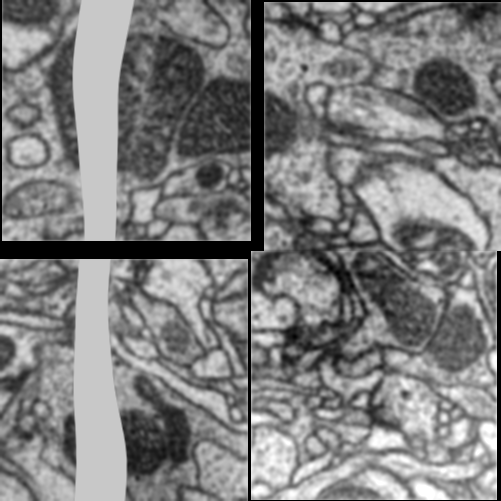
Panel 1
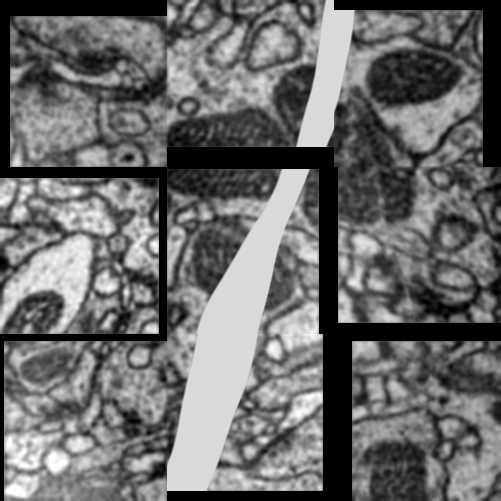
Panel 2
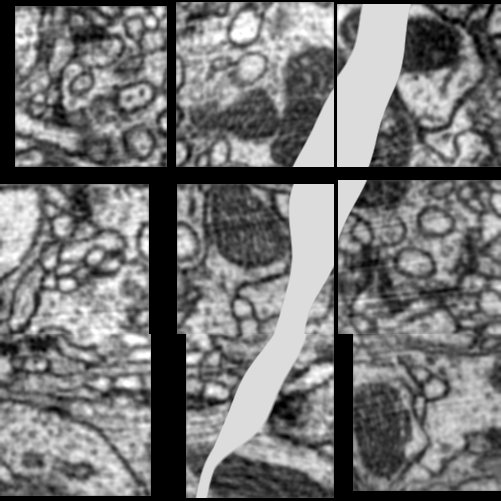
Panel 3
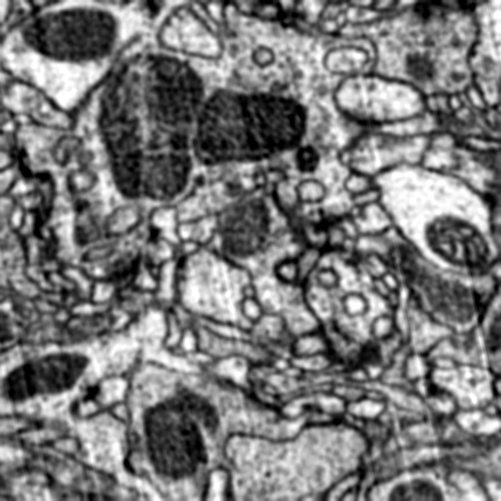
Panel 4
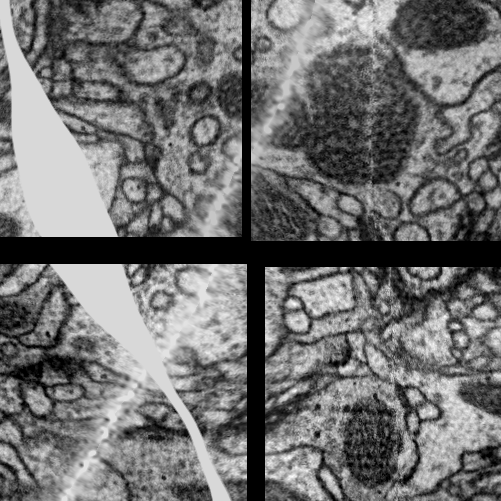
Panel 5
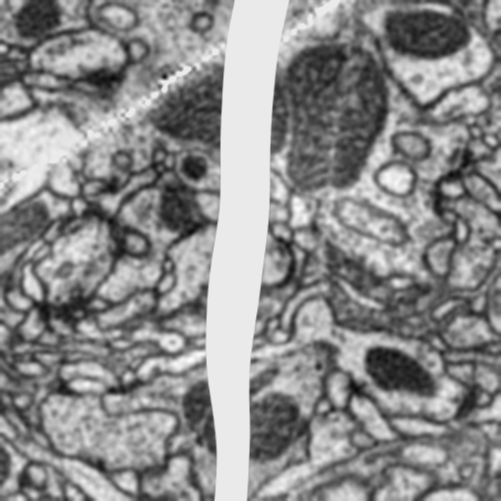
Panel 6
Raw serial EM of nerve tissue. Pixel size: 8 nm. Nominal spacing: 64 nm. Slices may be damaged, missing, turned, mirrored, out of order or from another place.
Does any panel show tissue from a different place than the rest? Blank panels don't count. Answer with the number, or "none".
none

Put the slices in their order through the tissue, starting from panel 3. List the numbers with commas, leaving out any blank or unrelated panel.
3, 5, 2, 4, 6, 1

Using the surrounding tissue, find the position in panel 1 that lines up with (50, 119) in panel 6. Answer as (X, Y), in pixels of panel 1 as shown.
(414, 182)

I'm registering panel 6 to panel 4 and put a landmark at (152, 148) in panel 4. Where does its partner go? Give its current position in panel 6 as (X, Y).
(326, 137)

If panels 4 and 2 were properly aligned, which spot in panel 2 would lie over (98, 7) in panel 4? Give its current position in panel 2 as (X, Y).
(390, 51)

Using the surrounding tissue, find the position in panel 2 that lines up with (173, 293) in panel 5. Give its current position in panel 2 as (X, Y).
(148, 345)

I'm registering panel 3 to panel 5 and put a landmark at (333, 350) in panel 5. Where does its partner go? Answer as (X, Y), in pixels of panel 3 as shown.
(317, 343)

